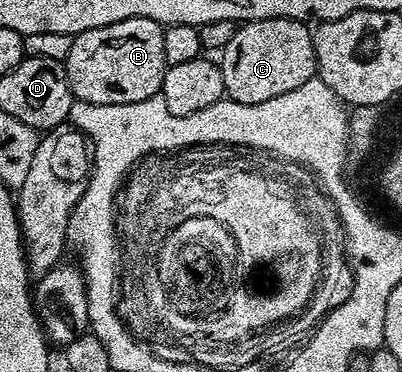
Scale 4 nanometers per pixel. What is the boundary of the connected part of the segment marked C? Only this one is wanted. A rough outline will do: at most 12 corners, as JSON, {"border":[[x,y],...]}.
{"border":[[251,19],[222,48],[229,98],[272,101],[317,76],[300,19]]}

